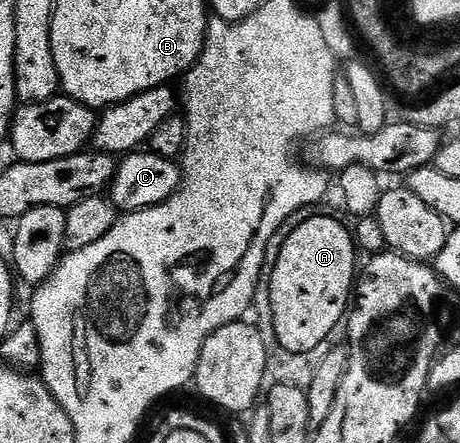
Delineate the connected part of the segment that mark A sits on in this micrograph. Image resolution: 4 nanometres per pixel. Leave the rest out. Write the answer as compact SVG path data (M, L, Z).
M316 215L313 219L309 219L309 223L301 223L301 227L297 227L297 231L293 231L293 235L289 235L289 239L285 239L285 247L281 247L281 256L277 259L277 267L273 267L273 275L271 276L271 295L269 298L269 308L271 310L271 318L273 319L273 328L277 339L281 343L281 347L285 347L291 353L313 353L320 348L322 341L326 342L330 338L331 333L337 326L344 324L345 318L349 313L349 306L353 301L353 290L357 284L357 265L355 269L355 253L357 254L357 246L352 230L347 229L339 221L334 221L331 217L323 217Z

